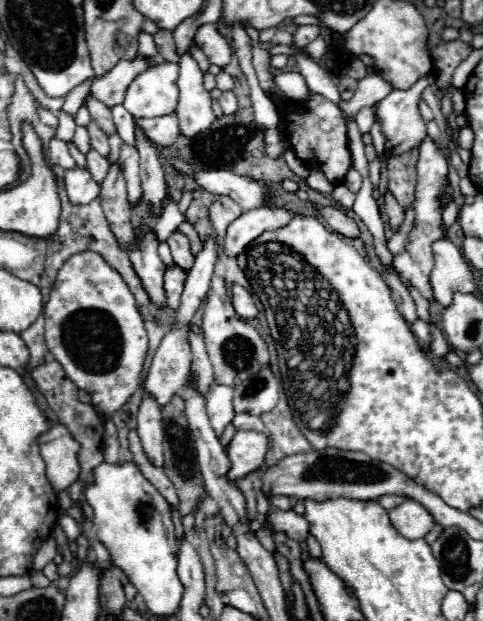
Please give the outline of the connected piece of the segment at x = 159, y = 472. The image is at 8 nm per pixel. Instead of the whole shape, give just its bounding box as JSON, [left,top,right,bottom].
[128,430,178,506]

